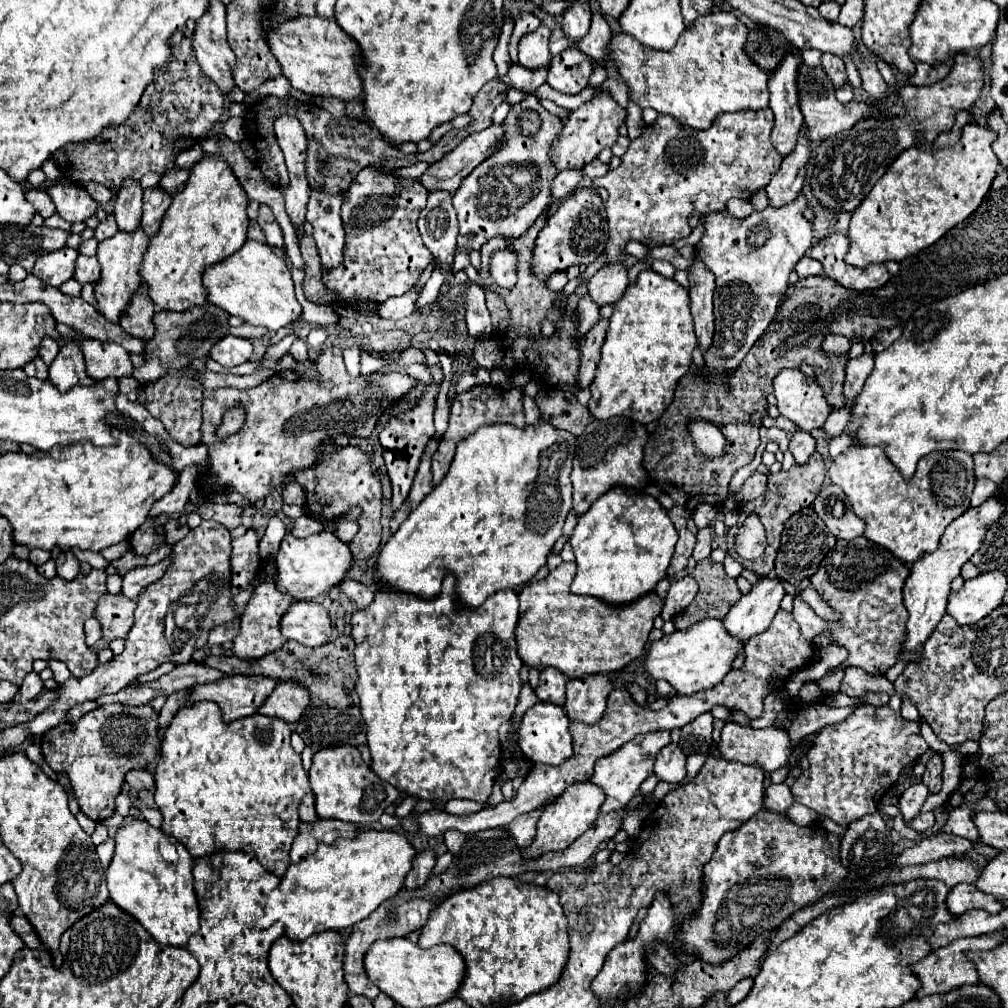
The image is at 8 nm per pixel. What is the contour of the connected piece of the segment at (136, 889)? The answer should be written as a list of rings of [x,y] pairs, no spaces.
[[[131,820],[121,826],[115,834],[113,860],[107,866],[107,888],[111,902],[131,914],[155,942],[163,946],[185,946],[201,922],[193,892],[193,858],[189,858],[183,844],[168,839],[145,820]]]

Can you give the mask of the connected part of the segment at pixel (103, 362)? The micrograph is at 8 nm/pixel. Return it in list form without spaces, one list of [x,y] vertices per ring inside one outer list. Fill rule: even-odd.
[[[85,340],[85,366],[89,378],[93,376],[95,382],[101,382],[109,376],[129,376],[133,372],[131,356],[123,346],[99,340]]]

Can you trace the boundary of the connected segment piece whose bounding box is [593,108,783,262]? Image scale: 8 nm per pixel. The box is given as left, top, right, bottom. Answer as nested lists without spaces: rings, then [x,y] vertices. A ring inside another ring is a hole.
[[[771,108],[719,114],[707,130],[685,128],[673,120],[673,116],[657,116],[657,120],[645,126],[643,134],[629,144],[617,170],[593,178],[595,188],[609,192],[605,202],[609,216],[607,262],[615,260],[615,250],[623,254],[629,240],[655,248],[687,238],[687,216],[693,210],[699,214],[725,210],[729,198],[749,200],[757,190],[765,188],[783,160],[769,142],[771,128]]]

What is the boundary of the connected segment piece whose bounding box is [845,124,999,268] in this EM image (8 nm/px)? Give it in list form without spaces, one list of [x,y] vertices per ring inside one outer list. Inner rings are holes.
[[[967,124],[953,148],[933,152],[909,148],[901,152],[853,212],[845,262],[857,268],[887,260],[901,262],[937,242],[945,232],[971,216],[989,192],[999,168],[991,142],[993,132],[989,128]]]

